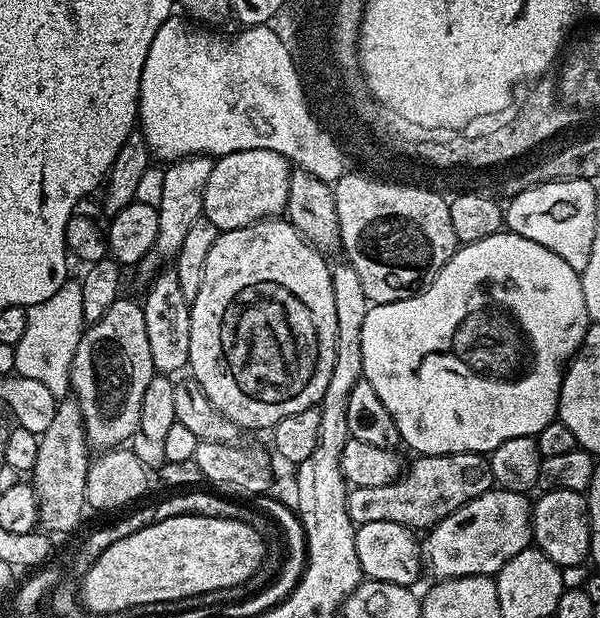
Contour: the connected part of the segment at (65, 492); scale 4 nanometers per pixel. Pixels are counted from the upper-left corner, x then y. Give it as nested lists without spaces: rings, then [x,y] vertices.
[[[59,401],[56,416],[52,416],[52,424],[48,424],[39,437],[36,464],[32,471],[32,485],[38,497],[36,518],[43,531],[57,535],[77,528],[82,510],[87,509],[86,477],[92,458],[86,453],[86,430],[82,427],[82,413],[77,402]]]

